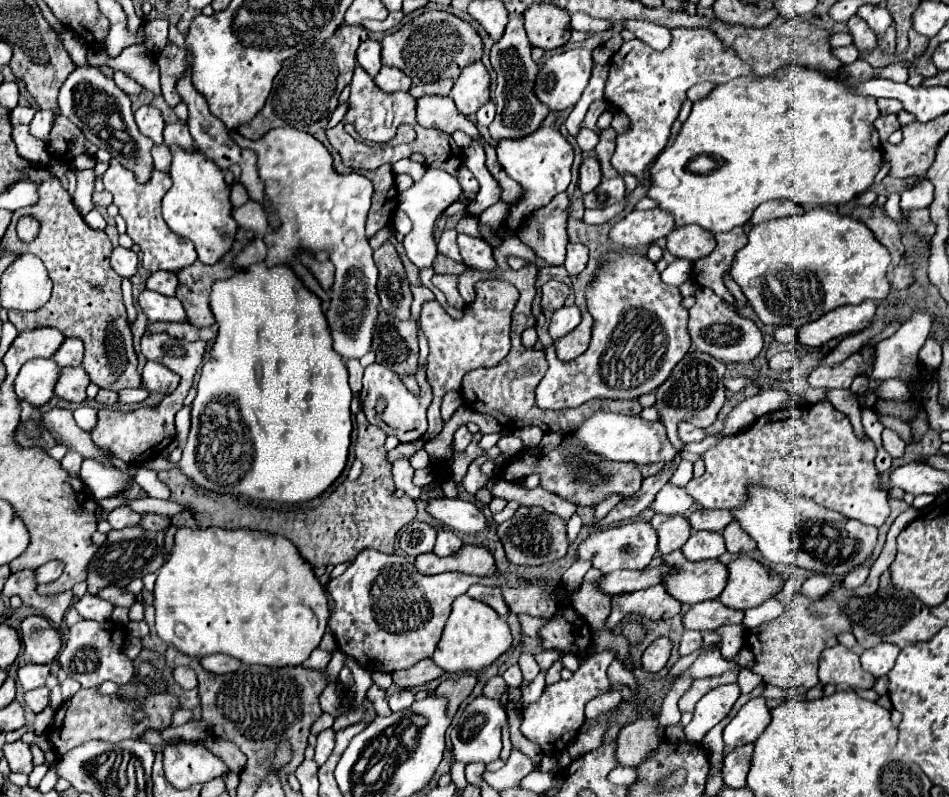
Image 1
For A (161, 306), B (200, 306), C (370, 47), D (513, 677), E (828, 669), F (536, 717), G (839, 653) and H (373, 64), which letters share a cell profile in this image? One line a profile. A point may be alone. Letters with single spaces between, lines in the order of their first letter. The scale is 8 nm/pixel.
A
B
C H
D
E G
F

